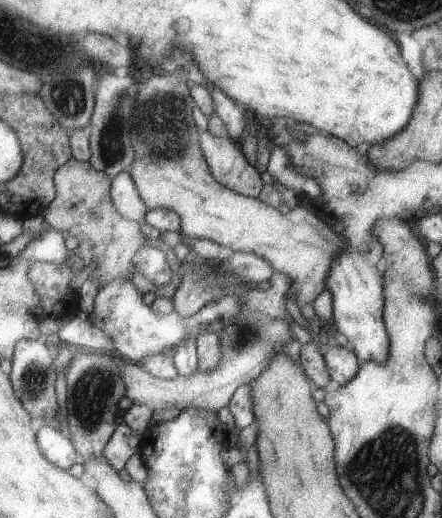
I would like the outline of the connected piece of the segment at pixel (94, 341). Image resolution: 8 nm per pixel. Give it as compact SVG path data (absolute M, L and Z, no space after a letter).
M75 316L74 321L69 322L59 330L58 335L63 345L117 354L115 339L91 320L81 320Z

